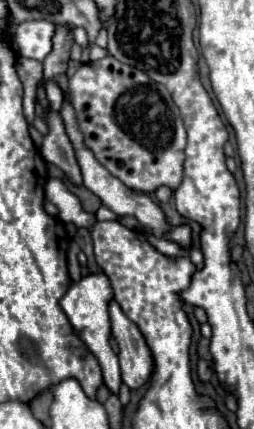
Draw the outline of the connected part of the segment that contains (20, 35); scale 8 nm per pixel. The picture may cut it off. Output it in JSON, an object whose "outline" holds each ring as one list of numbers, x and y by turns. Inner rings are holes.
{"outline":[[26,20,24,24,18,24,16,40,22,56,44,60,44,56,52,52,54,32,56,32,56,26,48,20]]}

